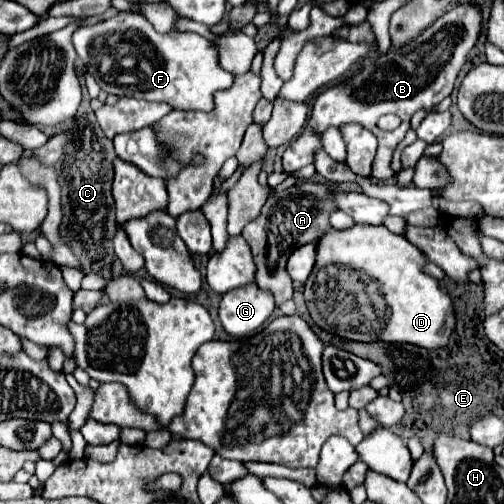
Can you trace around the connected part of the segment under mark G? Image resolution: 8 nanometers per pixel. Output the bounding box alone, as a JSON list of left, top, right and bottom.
[219,284,275,338]

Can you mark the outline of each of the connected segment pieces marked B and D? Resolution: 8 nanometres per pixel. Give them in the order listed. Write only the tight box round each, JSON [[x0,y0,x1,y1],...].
[[283,2,483,182],[305,224,455,348]]

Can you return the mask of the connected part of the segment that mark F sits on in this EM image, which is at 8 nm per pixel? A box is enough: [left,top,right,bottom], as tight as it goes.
[73,16,235,110]

